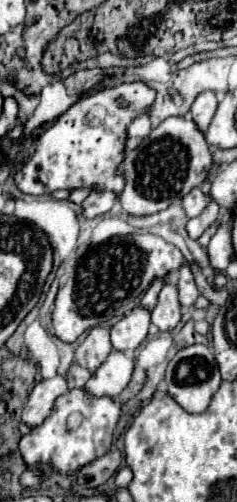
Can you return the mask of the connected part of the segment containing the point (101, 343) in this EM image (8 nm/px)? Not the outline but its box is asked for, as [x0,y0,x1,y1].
[75,326,111,372]

